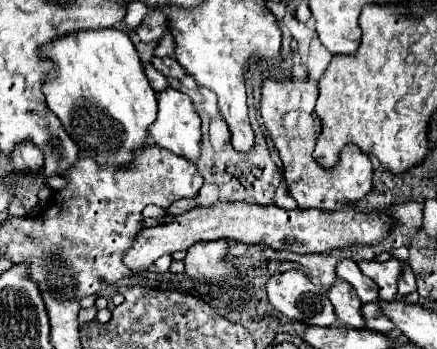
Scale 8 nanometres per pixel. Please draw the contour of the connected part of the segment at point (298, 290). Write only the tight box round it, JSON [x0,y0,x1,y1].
[266,270,336,326]

